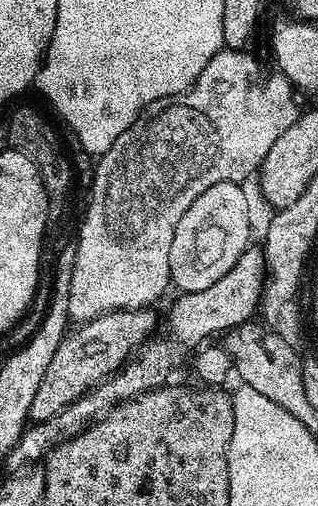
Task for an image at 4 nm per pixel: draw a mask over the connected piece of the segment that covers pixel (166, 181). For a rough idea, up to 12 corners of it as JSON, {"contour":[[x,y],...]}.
{"contour":[[223,47],[97,158],[71,322],[172,285],[176,223],[261,170],[294,84]]}

